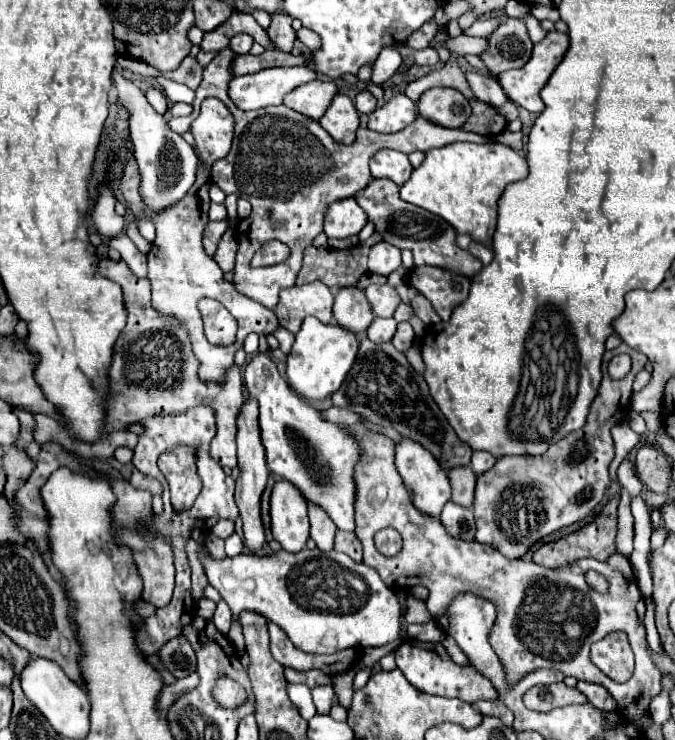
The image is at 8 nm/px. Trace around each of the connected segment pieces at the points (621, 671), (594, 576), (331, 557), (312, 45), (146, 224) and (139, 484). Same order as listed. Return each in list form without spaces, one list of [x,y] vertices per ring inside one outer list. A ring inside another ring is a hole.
[[[611,632],[591,646],[591,660],[615,682],[627,682],[633,674],[633,652],[623,632]]]
[[[589,571],[586,574],[586,580],[592,588],[597,590],[597,592],[601,592],[601,593],[607,592],[609,584],[605,580],[605,578],[600,574],[594,571]]]
[[[193,530],[193,540],[199,544],[199,560],[205,570],[209,584],[221,594],[221,598],[229,604],[234,618],[239,612],[253,610],[263,614],[267,620],[281,626],[289,640],[303,652],[309,654],[335,654],[337,650],[357,648],[363,650],[367,646],[383,646],[401,636],[401,606],[391,588],[383,584],[379,574],[365,564],[351,560],[341,552],[323,552],[301,550],[297,554],[291,552],[275,552],[273,556],[257,556],[257,554],[239,554],[233,558],[213,558],[205,552],[204,536],[201,530]]]
[[[301,28],[301,30],[297,32],[297,38],[299,38],[311,52],[315,52],[315,50],[321,48],[321,38],[319,38],[319,34],[313,32],[313,30],[309,30],[309,28]]]
[[[137,218],[137,226],[145,240],[149,240],[149,242],[155,240],[155,224],[151,218]]]
[[[133,470],[133,472],[131,472],[131,484],[133,484],[135,488],[149,490],[151,494],[161,494],[161,492],[163,492],[161,484],[159,484],[155,478],[145,476],[145,474],[139,474],[139,470]]]

